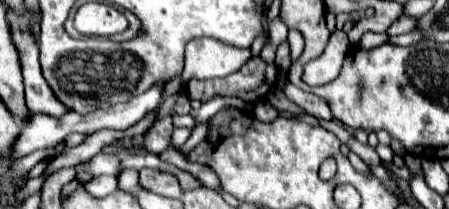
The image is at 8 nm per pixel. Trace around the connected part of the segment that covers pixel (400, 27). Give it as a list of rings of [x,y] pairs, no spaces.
[[[402,16],[400,20],[396,20],[396,22],[390,24],[390,28],[386,30],[386,34],[388,34],[388,36],[398,36],[398,34],[410,32],[414,26],[416,26],[416,18],[410,18],[410,16],[404,18],[404,16]]]

